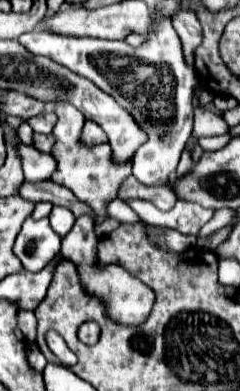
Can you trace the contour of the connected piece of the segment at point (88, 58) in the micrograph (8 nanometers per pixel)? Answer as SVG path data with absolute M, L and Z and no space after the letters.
M163 23L163 27L159 27L159 31L155 31L155 33L151 33L147 43L137 47L137 49L133 49L125 41L101 41L101 39L91 39L91 37L79 39L79 37L47 33L41 29L23 33L17 41L23 43L23 47L27 51L31 51L33 55L49 57L55 63L65 65L73 73L93 81L101 91L109 93L121 107L125 107L133 115L133 119L139 123L139 127L143 127L143 131L149 135L149 141L143 143L133 155L133 175L137 177L139 183L143 183L143 185L163 183L165 185L169 181L169 175L175 173L175 169L177 169L177 177L182 177L188 173L193 164L192 145L188 146L187 141L191 137L191 127L193 127L191 97L193 97L193 87L197 87L197 75L195 75L195 69L189 67L183 59L181 41L179 41L171 23Z

